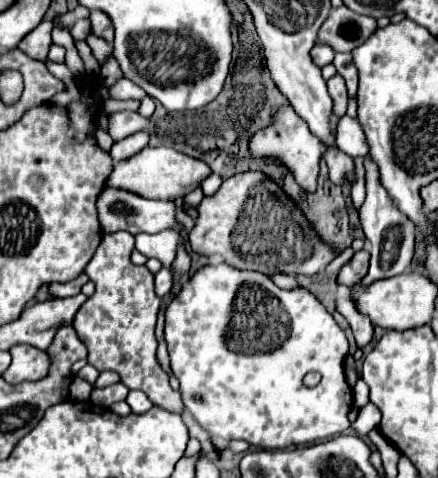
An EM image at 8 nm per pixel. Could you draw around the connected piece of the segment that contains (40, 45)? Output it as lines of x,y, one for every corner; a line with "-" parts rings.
40,22
38,28
34,28
22,42
20,42
20,50
26,52
28,58
34,58
38,62
46,62
48,60
48,50
52,46
52,22

